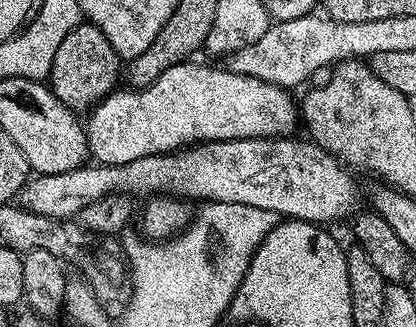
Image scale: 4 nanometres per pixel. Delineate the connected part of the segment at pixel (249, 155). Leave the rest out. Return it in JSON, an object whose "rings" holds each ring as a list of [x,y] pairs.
{"rings":[[[279,137],[277,139],[229,139],[215,143],[190,145],[181,153],[149,155],[136,161],[128,161],[119,167],[107,163],[83,165],[68,173],[55,175],[34,175],[27,178],[20,192],[20,206],[26,211],[38,213],[40,217],[74,219],[92,201],[109,195],[153,196],[155,193],[169,193],[183,201],[209,201],[231,203],[232,205],[256,205],[256,209],[268,209],[279,217],[301,219],[303,223],[331,225],[337,219],[353,216],[358,203],[358,187],[349,170],[319,143],[303,137]]]}

